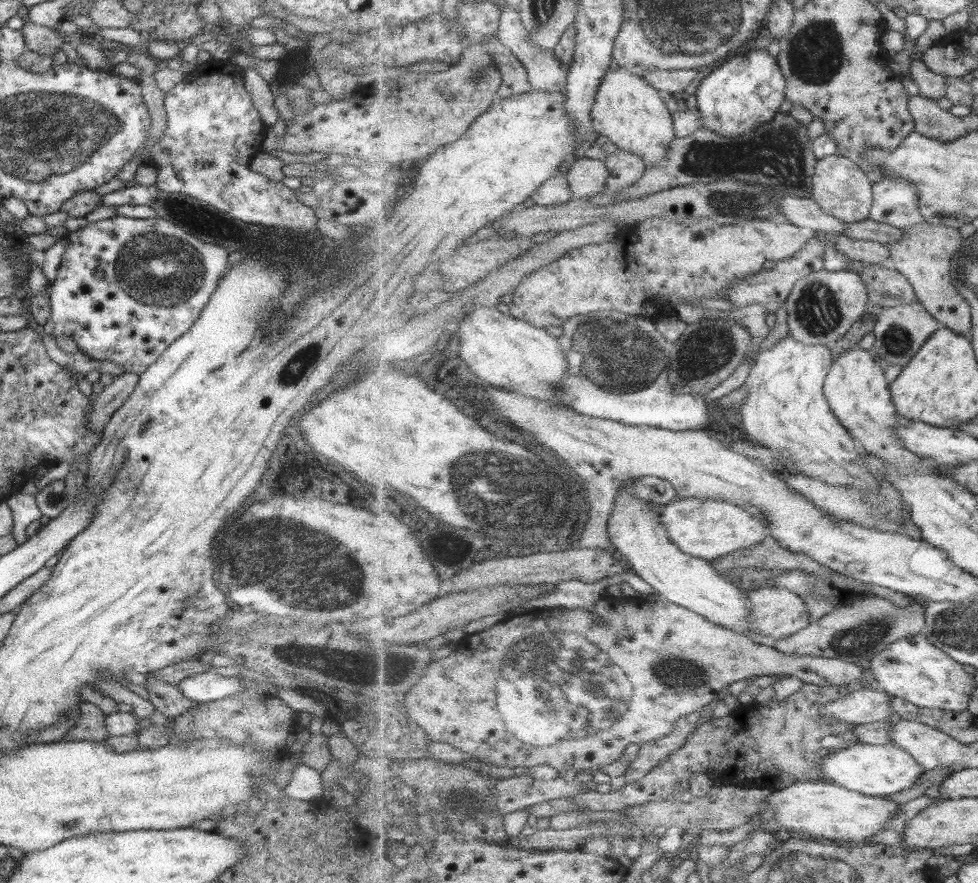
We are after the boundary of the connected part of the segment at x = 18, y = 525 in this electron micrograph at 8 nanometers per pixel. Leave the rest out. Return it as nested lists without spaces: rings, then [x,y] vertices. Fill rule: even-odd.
[[[18,491],[12,493],[5,501],[12,514],[13,527],[11,535],[15,543],[21,545],[27,541],[25,528],[35,520],[39,521],[43,514],[37,509],[34,495],[22,494]]]

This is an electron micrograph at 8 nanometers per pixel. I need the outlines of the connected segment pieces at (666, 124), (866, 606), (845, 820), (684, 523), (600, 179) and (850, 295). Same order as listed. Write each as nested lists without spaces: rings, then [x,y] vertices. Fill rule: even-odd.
[[[617,66],[609,68],[601,83],[602,86],[595,97],[595,105],[591,109],[593,122],[590,126],[594,135],[600,133],[617,148],[638,154],[648,168],[663,165],[663,162],[668,160],[672,142],[677,136],[672,112],[669,112],[663,98],[659,96],[659,90],[646,78]]]
[[[867,595],[861,600],[857,599],[852,605],[832,610],[820,619],[813,620],[810,626],[796,632],[793,636],[772,642],[772,647],[785,654],[844,659],[861,665],[865,669],[877,653],[887,649],[893,642],[920,634],[924,629],[928,600],[917,595],[911,597],[912,603],[901,607],[895,606],[887,598]]]
[[[819,780],[799,781],[781,790],[771,790],[767,799],[765,808],[769,805],[776,810],[774,828],[786,836],[805,834],[815,838],[854,842],[857,845],[862,845],[867,838],[890,827],[890,820],[900,805],[889,798],[868,796]]]
[[[678,493],[661,511],[661,524],[681,552],[711,562],[735,550],[755,547],[769,536],[765,524],[755,520],[739,505],[711,498],[685,497]]]
[[[579,156],[565,169],[565,177],[575,199],[608,191],[609,170],[604,160]]]
[[[821,268],[819,272],[802,278],[785,302],[790,334],[803,344],[825,344],[833,348],[855,322],[865,317],[870,304],[866,284],[859,273],[847,269],[829,271]]]

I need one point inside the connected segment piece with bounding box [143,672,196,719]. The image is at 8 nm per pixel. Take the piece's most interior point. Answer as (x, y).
(166, 698)

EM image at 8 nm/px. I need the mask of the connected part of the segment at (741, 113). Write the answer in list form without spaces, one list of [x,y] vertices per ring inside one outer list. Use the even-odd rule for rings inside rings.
[[[765,48],[749,50],[741,58],[731,56],[700,82],[696,90],[696,100],[698,111],[704,120],[703,125],[718,135],[733,140],[771,122],[779,113],[781,104],[785,102],[786,91],[786,77],[779,60],[773,58]]]

